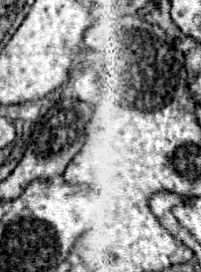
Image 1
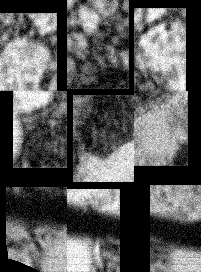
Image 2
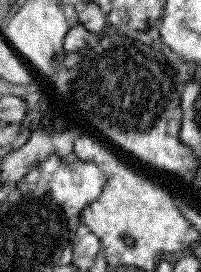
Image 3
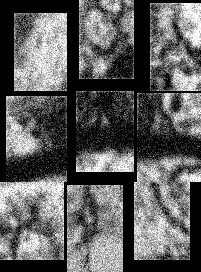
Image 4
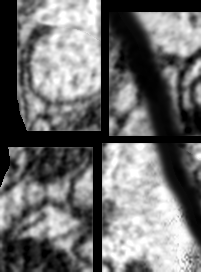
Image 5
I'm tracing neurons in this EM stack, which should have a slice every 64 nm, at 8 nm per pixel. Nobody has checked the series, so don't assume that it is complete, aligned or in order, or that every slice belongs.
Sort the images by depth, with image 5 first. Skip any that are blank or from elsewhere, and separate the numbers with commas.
5, 3, 1, 2, 4

